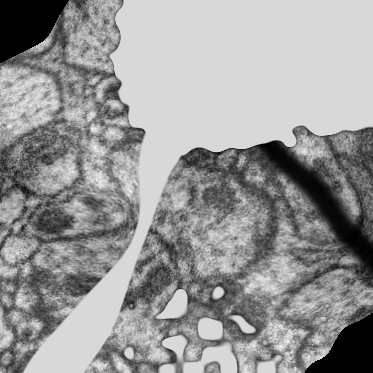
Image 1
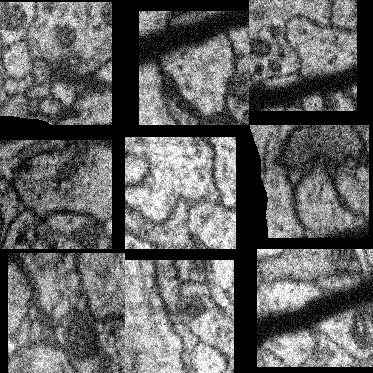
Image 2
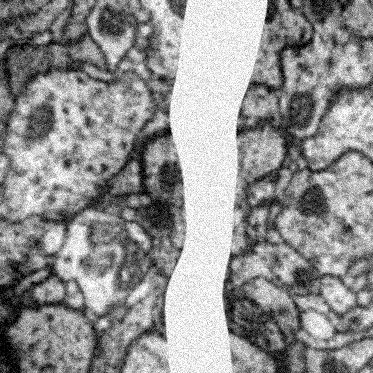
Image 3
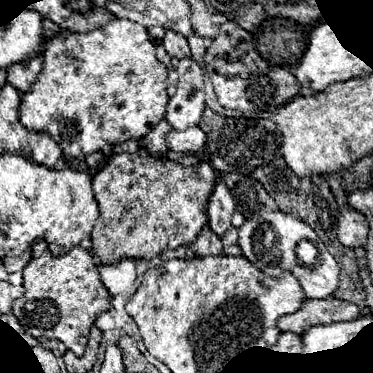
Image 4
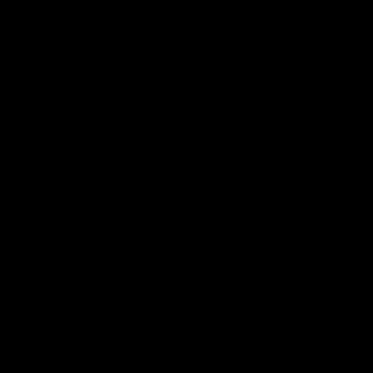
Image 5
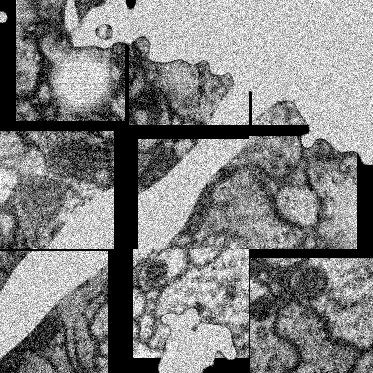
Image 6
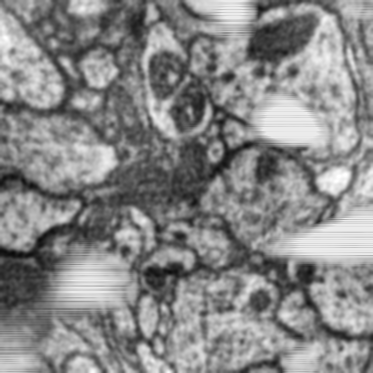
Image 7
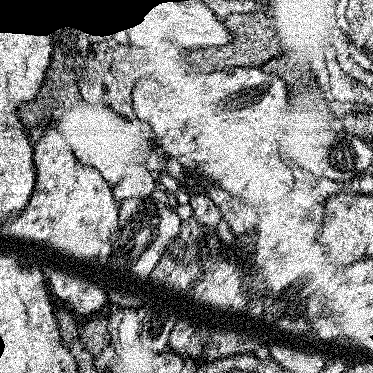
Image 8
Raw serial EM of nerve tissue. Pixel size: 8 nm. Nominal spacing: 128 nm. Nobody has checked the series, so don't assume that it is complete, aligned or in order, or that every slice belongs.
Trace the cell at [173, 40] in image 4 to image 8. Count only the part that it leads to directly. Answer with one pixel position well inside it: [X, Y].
[164, 365]

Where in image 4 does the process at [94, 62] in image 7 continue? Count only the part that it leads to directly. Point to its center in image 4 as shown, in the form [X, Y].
[352, 233]

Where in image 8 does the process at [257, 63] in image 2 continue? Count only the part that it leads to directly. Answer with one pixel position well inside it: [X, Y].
[109, 72]

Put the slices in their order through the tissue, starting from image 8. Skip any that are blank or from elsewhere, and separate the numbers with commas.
8, 2, 1, 3, 6, 7, 4

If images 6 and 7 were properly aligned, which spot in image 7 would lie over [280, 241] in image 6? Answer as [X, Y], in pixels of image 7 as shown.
[302, 221]

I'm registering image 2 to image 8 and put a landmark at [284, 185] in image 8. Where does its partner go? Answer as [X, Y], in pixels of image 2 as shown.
[304, 355]

